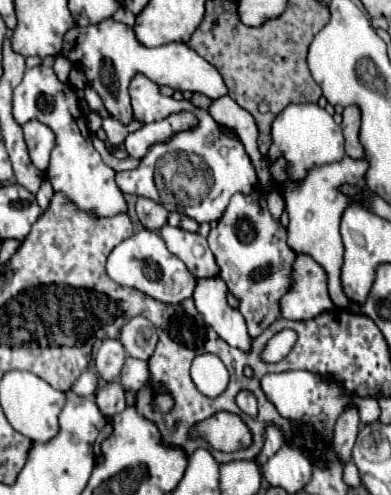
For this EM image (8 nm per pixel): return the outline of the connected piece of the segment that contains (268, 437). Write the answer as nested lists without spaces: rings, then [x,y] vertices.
[[[268,424],[266,432],[264,432],[264,448],[262,448],[262,452],[266,452],[268,456],[272,456],[272,450],[280,448],[282,440],[284,440],[284,436],[282,436],[280,428],[276,428],[274,424]]]

